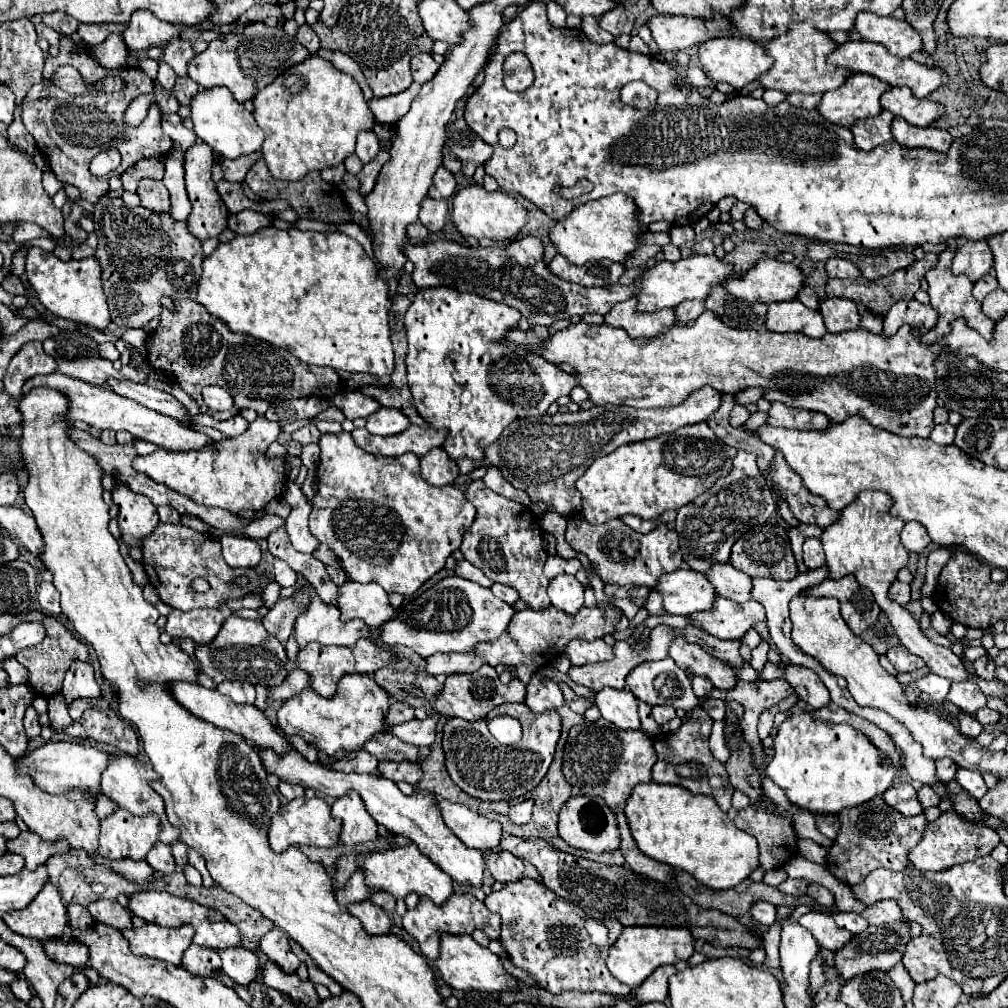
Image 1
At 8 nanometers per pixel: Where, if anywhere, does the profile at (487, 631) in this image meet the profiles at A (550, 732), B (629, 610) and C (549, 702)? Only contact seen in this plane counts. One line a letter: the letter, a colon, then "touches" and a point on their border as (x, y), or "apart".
A: apart
B: apart
C: apart

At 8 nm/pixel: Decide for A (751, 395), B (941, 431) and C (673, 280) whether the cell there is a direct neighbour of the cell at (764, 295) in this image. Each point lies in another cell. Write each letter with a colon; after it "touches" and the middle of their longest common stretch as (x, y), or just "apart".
A: apart
B: apart
C: touches (730, 279)

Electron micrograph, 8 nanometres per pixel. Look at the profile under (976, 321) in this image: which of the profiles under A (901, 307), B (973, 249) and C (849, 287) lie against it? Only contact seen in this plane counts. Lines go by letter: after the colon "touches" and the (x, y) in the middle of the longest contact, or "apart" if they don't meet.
A: touches (937, 318)
B: touches (960, 273)
C: touches (933, 266)

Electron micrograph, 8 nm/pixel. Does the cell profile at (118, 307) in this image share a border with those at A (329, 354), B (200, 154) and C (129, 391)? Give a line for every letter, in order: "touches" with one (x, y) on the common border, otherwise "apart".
A: touches (199, 278)
B: touches (190, 232)
C: apart

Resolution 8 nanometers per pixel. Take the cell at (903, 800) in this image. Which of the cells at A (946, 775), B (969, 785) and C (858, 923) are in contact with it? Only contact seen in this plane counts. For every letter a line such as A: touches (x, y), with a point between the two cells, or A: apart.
A: apart
B: apart
C: apart

